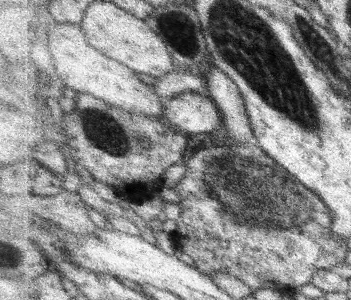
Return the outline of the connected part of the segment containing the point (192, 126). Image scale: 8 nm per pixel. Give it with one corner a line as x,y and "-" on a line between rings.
188,92
166,101
163,119
190,135
217,135
224,125
219,104
207,93

